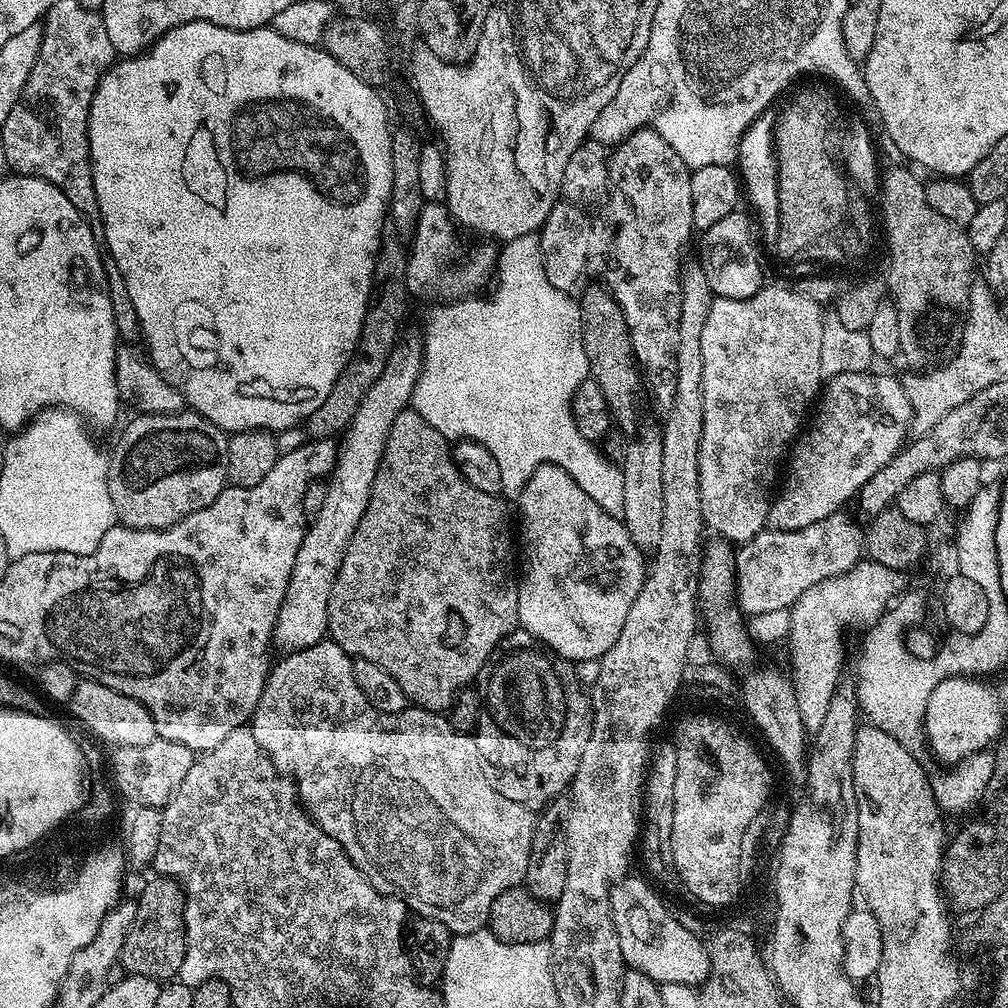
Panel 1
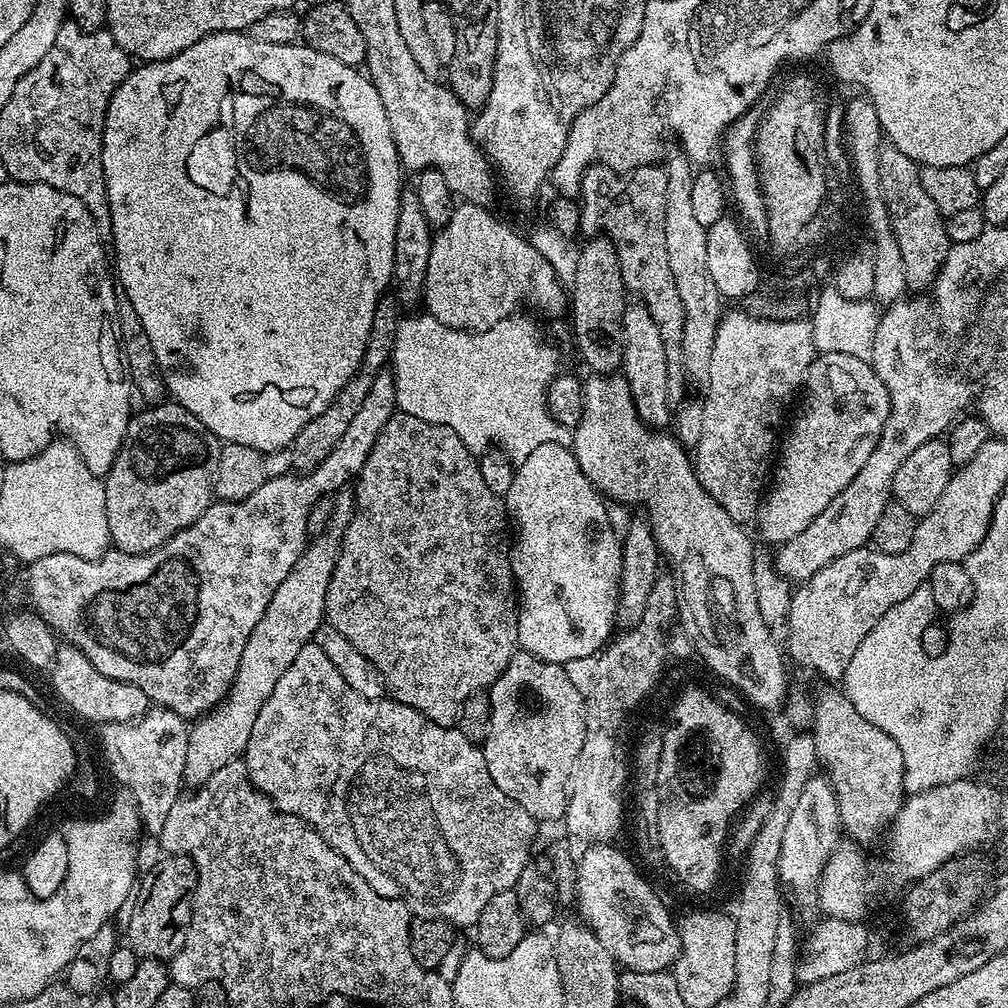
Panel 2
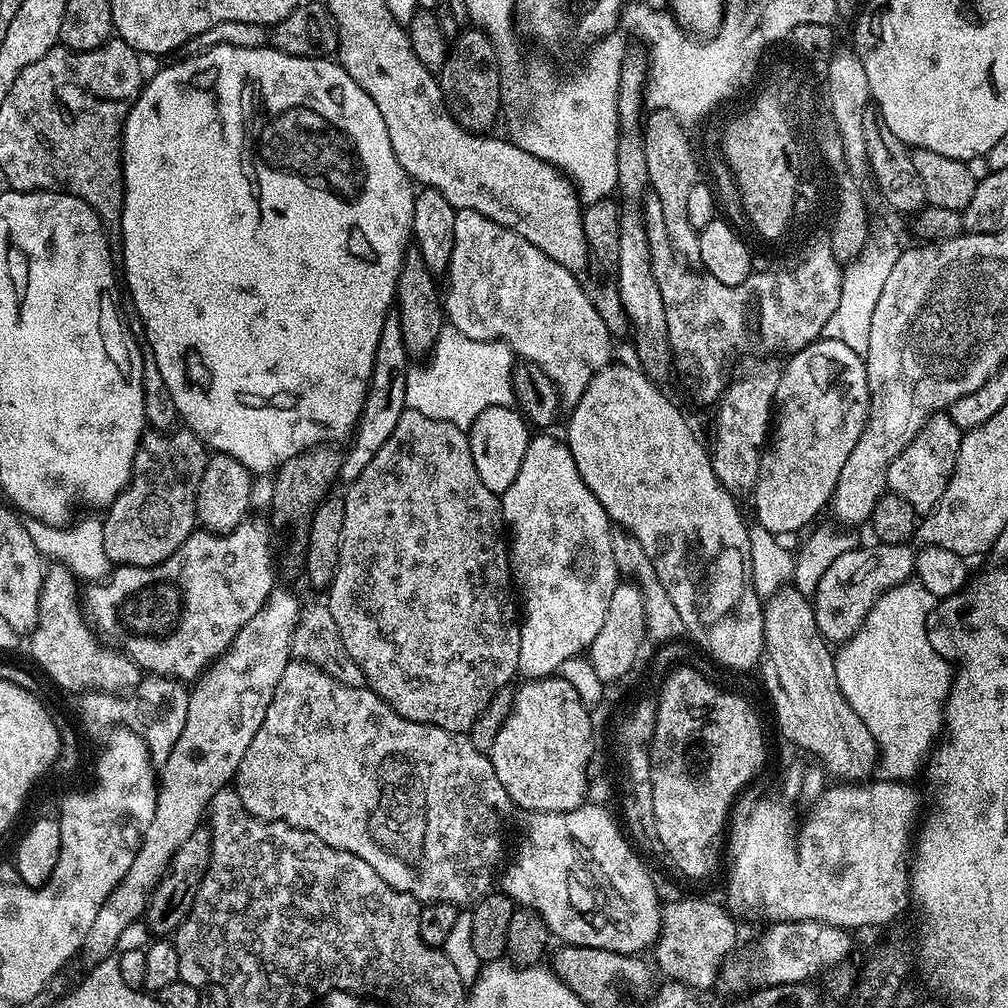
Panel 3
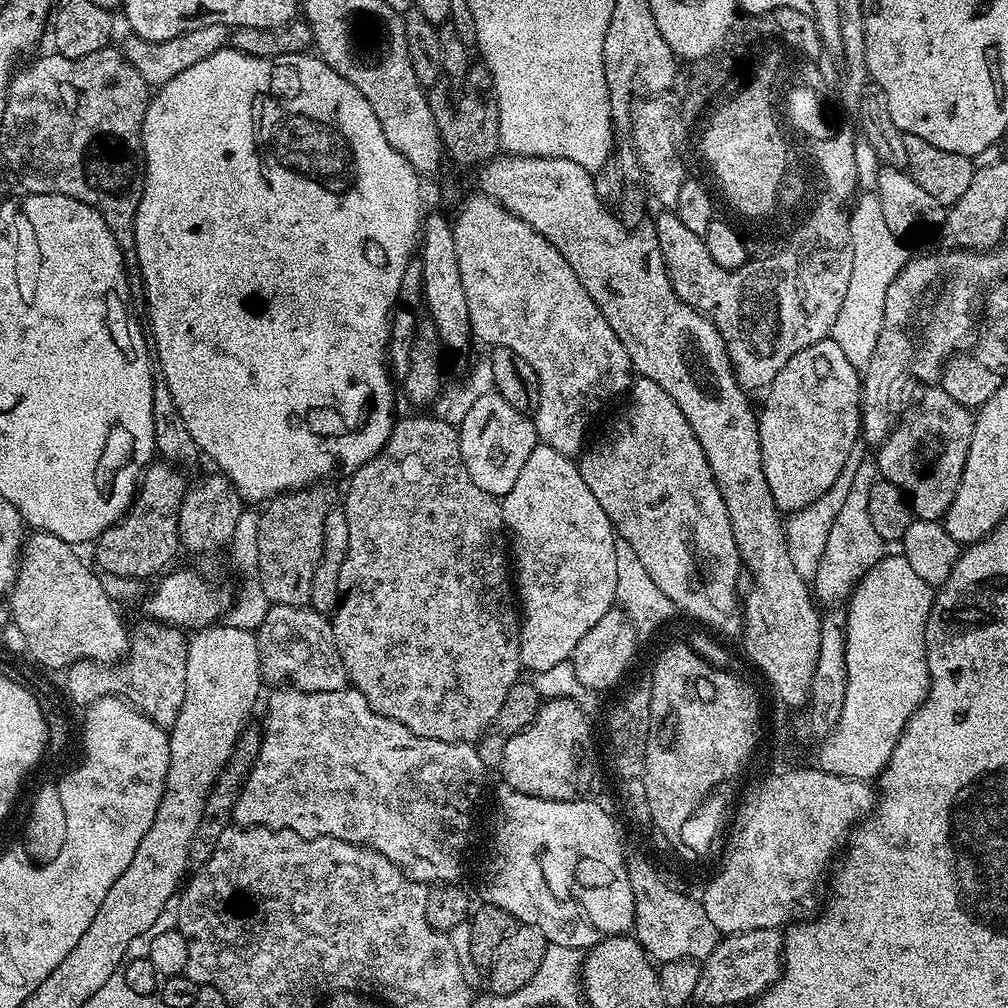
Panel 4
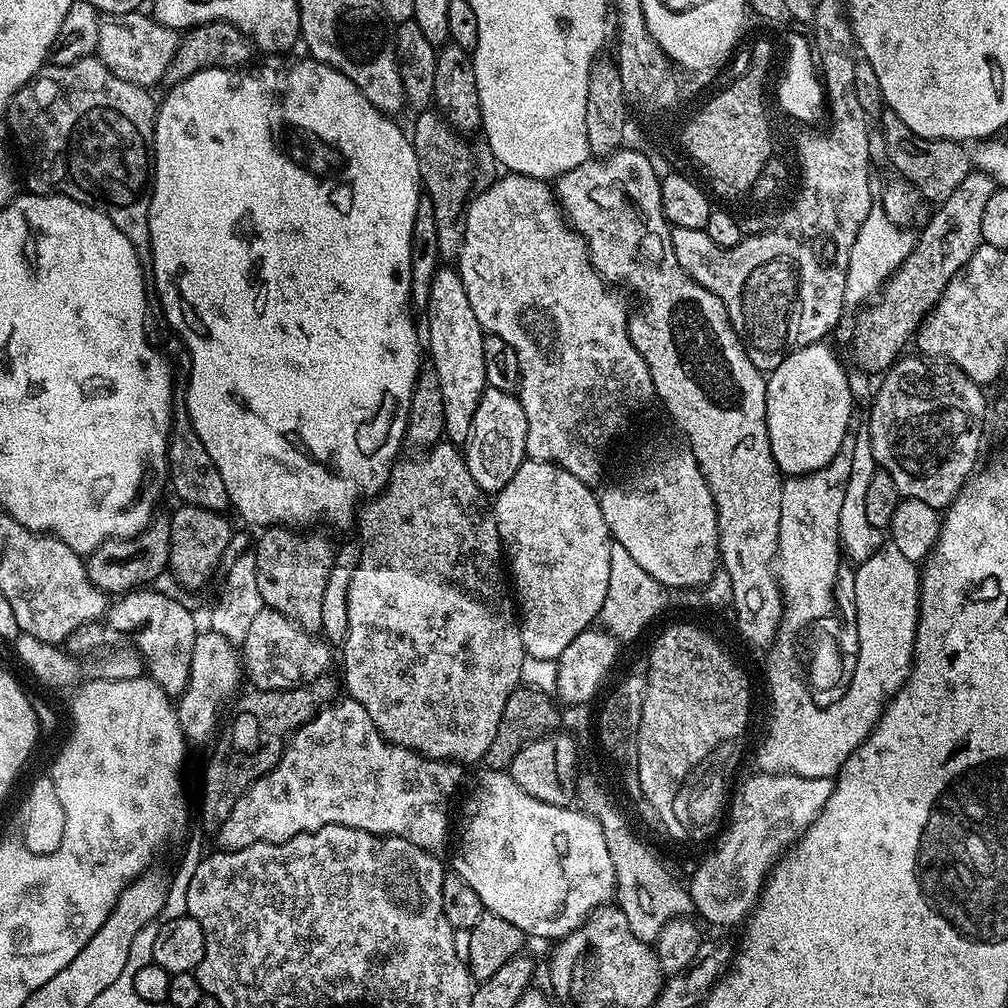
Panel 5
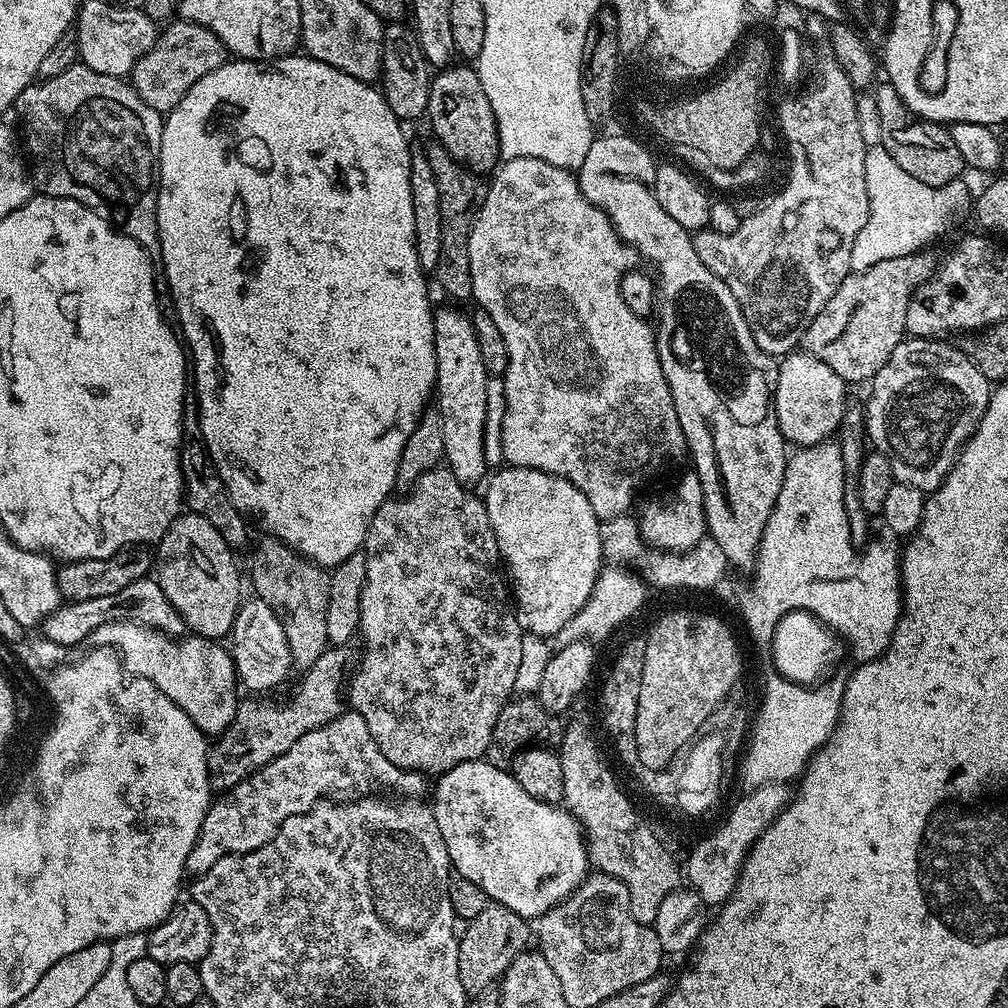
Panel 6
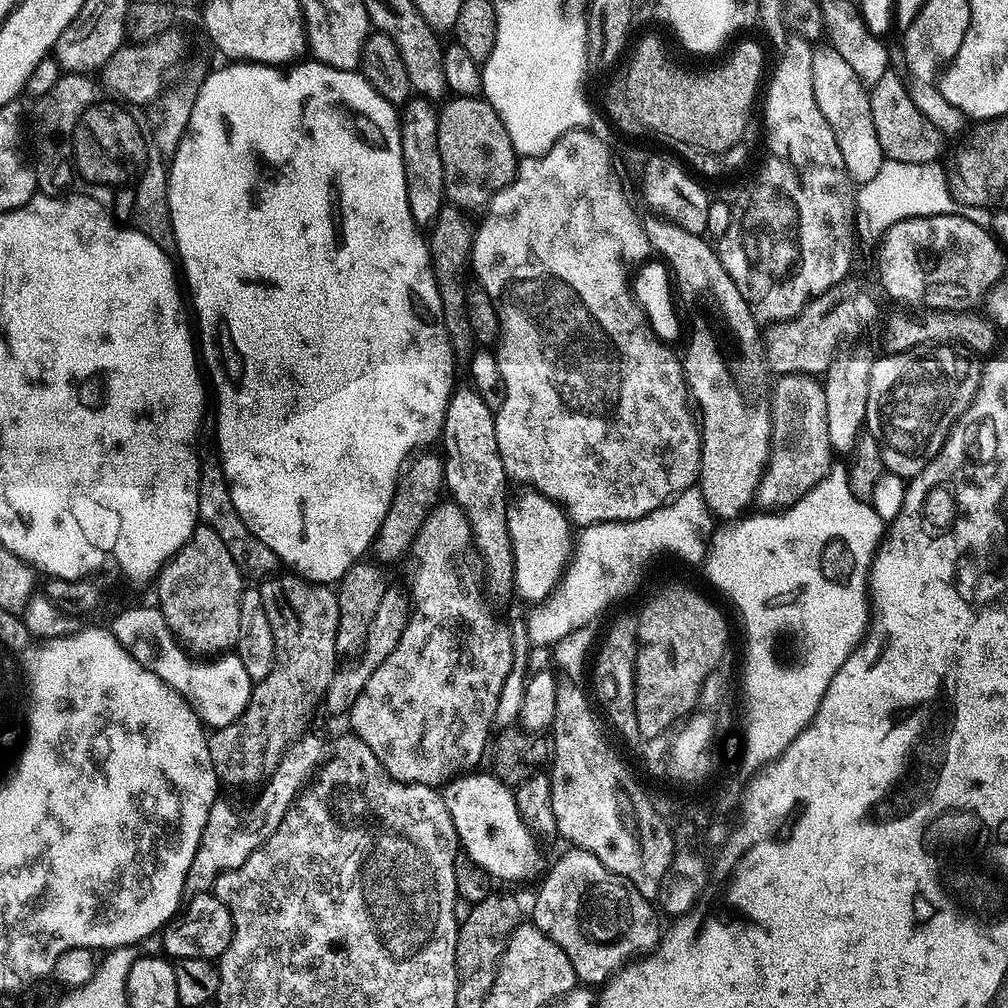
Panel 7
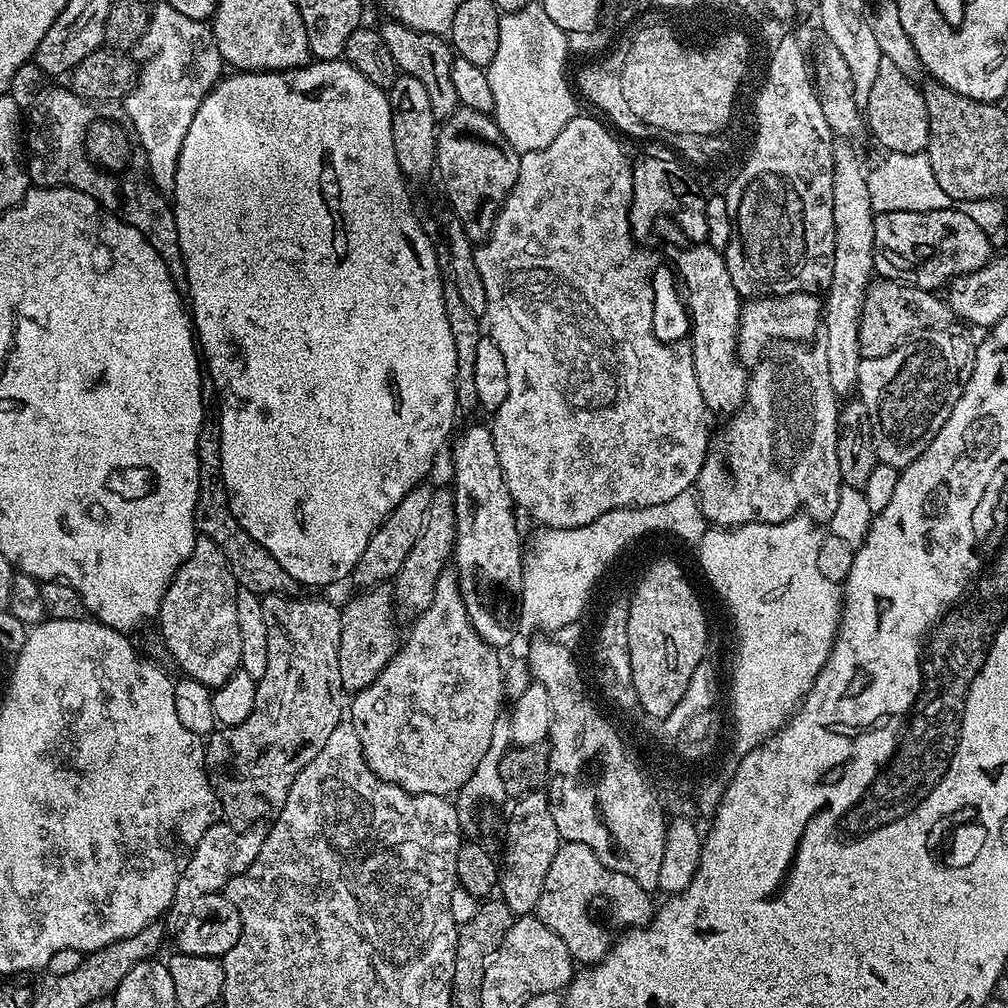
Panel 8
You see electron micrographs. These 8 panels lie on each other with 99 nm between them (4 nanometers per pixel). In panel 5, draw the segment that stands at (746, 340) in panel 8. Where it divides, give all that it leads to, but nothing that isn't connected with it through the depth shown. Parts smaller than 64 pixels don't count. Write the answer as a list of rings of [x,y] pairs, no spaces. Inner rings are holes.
[[[973,170],[968,173],[962,186],[950,194],[950,198],[939,201],[937,208],[940,209],[925,222],[920,236],[918,232],[918,239],[906,262],[902,262],[900,269],[889,278],[878,299],[859,313],[856,360],[863,371],[869,374],[883,373],[905,351],[903,348],[910,344],[922,321],[940,301],[941,294],[948,291],[948,283],[953,276],[962,270],[962,266],[966,266],[966,262],[970,262],[974,252],[980,248],[983,241],[983,210],[997,189],[998,185],[991,177]]]

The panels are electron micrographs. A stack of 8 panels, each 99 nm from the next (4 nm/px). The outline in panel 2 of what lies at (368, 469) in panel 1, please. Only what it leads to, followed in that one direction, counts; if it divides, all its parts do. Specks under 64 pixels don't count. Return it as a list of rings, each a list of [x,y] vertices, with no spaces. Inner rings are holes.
[[[351,491],[335,493],[328,529],[305,547],[298,562],[294,562],[294,570],[286,574],[286,582],[274,590],[274,598],[270,606],[266,606],[262,622],[254,626],[254,634],[250,634],[246,650],[242,650],[242,662],[230,690],[211,712],[205,712],[189,727],[184,766],[185,785],[205,784],[210,774],[222,770],[222,766],[232,760],[243,757],[244,747],[250,742],[250,730],[254,730],[254,718],[258,718],[258,710],[266,706],[266,698],[270,698],[278,678],[286,674],[290,662],[298,658],[298,650],[313,643],[317,629],[325,623],[326,590],[338,562],[344,531],[355,509],[356,498]]]

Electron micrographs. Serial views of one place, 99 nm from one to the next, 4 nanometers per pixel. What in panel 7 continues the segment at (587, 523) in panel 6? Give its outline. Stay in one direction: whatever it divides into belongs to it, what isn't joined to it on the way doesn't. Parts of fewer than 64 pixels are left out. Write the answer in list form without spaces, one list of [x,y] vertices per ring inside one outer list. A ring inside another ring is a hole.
[[[524,490],[508,507],[508,538],[512,543],[515,591],[524,600],[543,602],[555,593],[573,557],[574,529],[568,513],[556,501],[535,490]]]

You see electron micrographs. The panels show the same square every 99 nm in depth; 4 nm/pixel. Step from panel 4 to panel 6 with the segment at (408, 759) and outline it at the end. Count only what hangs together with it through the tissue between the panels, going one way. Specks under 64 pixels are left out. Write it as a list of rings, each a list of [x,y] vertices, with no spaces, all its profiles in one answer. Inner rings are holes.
[[[355,710],[343,712],[334,722],[322,726],[318,730],[310,730],[310,734],[302,734],[286,754],[274,758],[265,768],[238,782],[233,788],[217,795],[213,803],[208,806],[208,813],[200,827],[198,838],[194,842],[194,850],[190,850],[190,858],[186,858],[186,872],[189,877],[195,878],[206,874],[214,862],[223,856],[235,856],[246,852],[258,850],[270,838],[278,834],[278,830],[286,818],[302,815],[317,804],[327,801],[329,798],[360,798],[377,784],[380,788],[393,788],[404,798],[420,798],[423,792],[429,791],[430,784],[425,773],[406,772],[403,768],[394,766],[382,750],[374,742],[370,730],[366,727],[364,719]]]

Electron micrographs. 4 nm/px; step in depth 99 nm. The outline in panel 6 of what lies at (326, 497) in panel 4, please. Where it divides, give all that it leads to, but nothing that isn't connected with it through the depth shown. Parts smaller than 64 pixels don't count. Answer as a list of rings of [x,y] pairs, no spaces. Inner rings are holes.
[[[265,535],[252,560],[252,588],[255,599],[266,602],[282,622],[295,667],[307,670],[330,647],[326,634],[326,606],[330,602],[331,575],[319,564],[300,556],[288,544]]]

